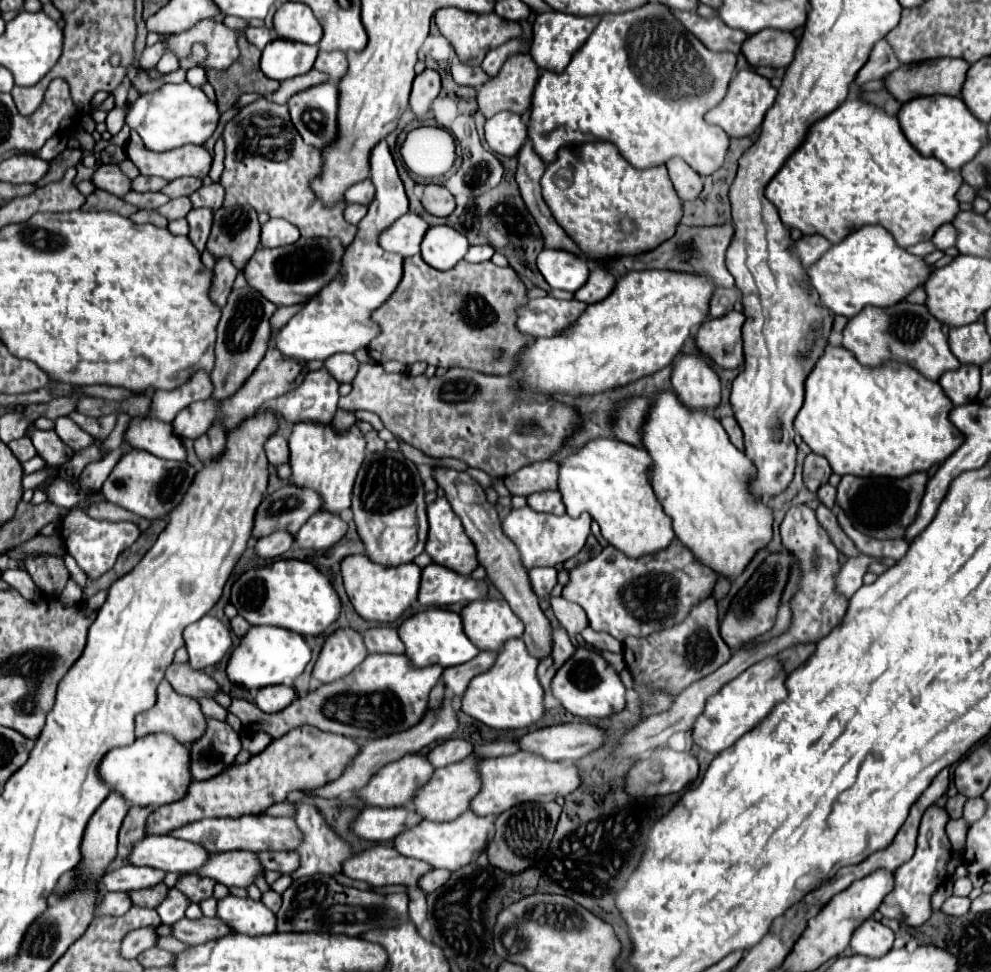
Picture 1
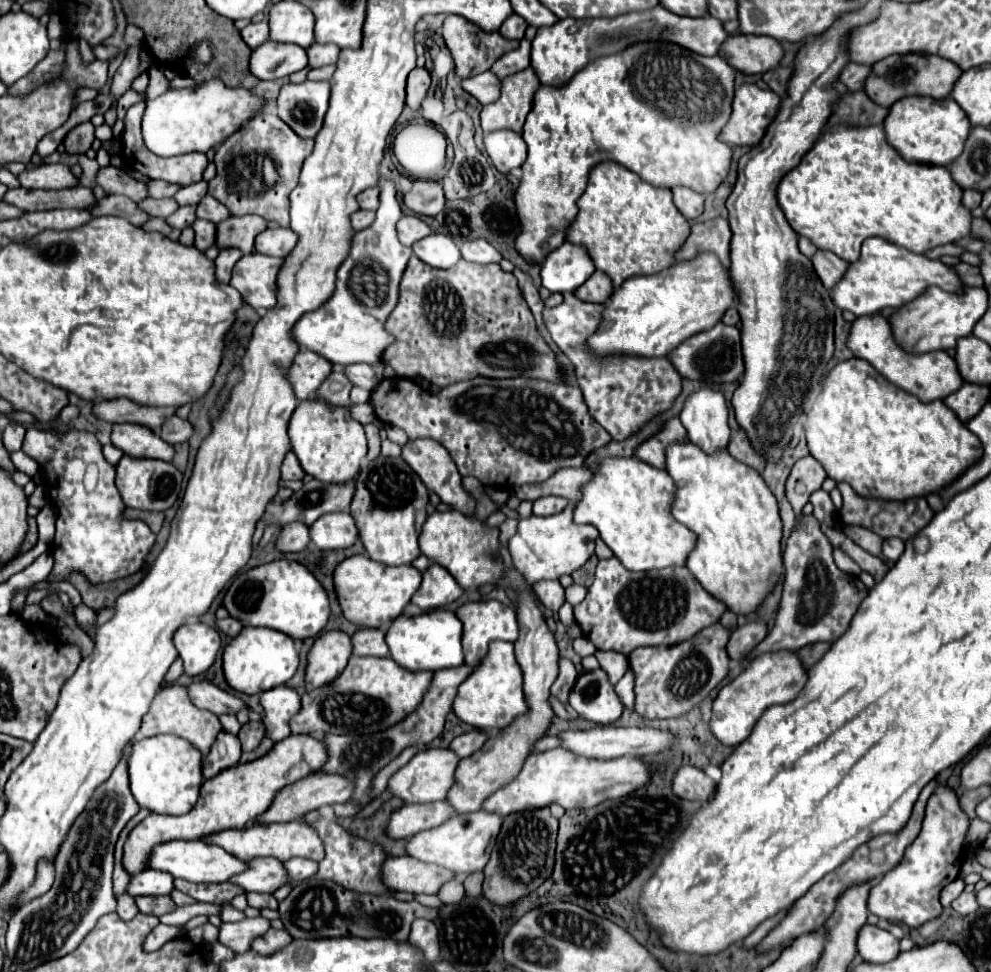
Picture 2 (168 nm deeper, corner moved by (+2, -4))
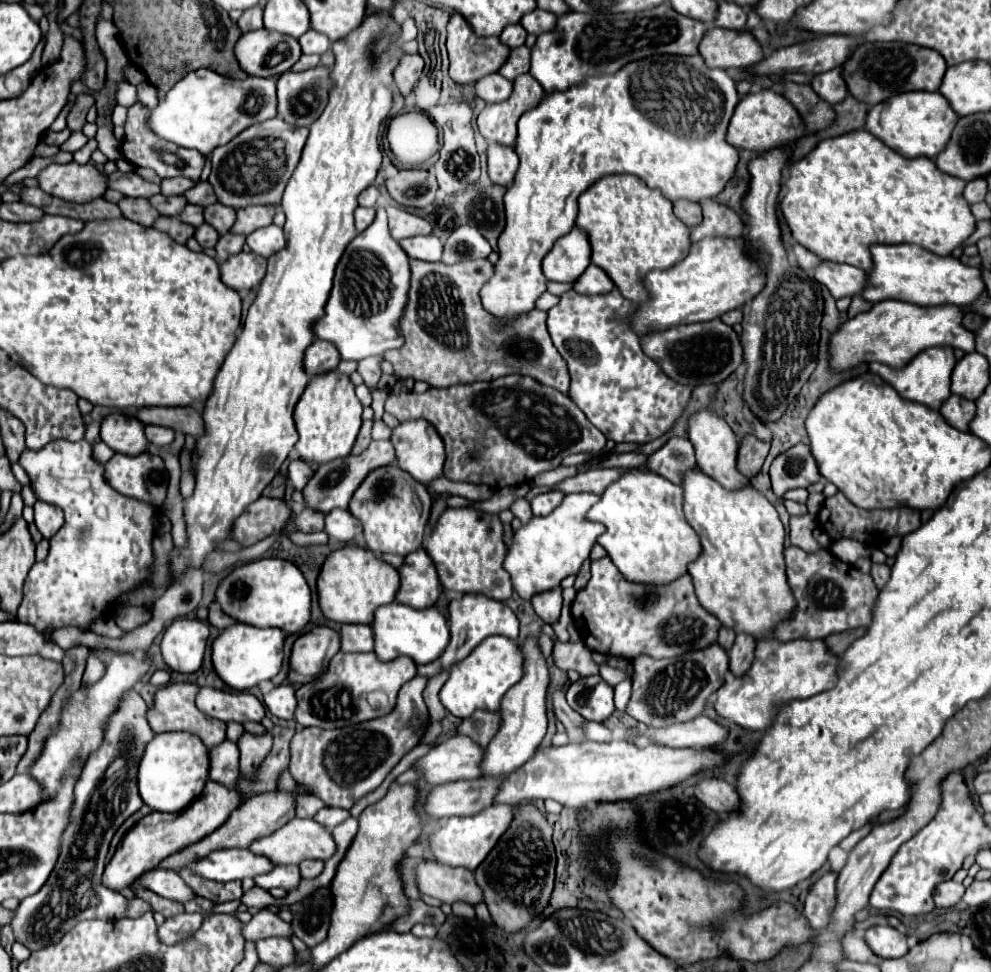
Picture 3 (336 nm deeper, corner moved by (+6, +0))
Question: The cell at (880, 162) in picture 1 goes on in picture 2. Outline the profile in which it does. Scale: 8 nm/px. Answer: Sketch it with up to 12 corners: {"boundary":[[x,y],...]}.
{"boundary":[[834,124],[778,186],[788,224],[846,262],[970,234],[944,166],[884,126]]}

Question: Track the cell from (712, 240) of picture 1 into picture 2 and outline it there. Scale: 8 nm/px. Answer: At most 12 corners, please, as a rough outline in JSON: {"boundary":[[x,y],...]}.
{"boundary":[[728,220],[696,222],[676,250],[678,262],[702,252],[730,268]]}

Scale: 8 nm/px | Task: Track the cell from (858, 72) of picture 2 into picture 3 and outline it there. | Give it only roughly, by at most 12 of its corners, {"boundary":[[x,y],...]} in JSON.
{"boundary":[[840,68],[816,74],[812,90],[828,104],[838,104],[848,90]]}

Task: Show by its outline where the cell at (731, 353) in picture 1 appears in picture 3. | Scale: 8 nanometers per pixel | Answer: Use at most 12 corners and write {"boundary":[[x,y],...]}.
{"boundary":[[722,320],[640,338],[676,382],[720,384],[742,362]]}

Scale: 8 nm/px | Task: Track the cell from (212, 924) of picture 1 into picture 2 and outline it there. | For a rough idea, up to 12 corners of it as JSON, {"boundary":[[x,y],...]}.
{"boundary":[[266,918],[220,924],[218,942],[244,952],[270,928]]}

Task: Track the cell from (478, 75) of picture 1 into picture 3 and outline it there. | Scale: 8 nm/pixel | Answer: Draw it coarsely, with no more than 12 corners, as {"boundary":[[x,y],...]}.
{"boundary":[[488,74],[474,84],[484,102],[502,102],[510,96],[512,82]]}

